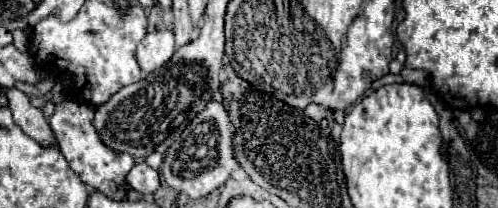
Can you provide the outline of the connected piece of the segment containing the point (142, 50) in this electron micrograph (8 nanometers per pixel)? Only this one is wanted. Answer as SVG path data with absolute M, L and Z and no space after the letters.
M157 29L143 37L137 45L137 63L143 73L165 65L175 53L175 35L169 29Z

